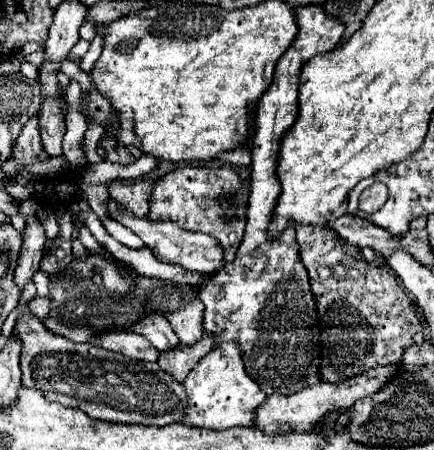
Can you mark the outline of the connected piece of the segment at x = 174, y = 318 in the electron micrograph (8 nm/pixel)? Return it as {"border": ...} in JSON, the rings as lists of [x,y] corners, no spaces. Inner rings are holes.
{"border":[[[196,299],[186,307],[180,307],[176,313],[168,313],[166,317],[170,319],[170,325],[180,337],[182,345],[194,345],[204,335],[204,329],[202,329],[204,303],[200,299]]]}

